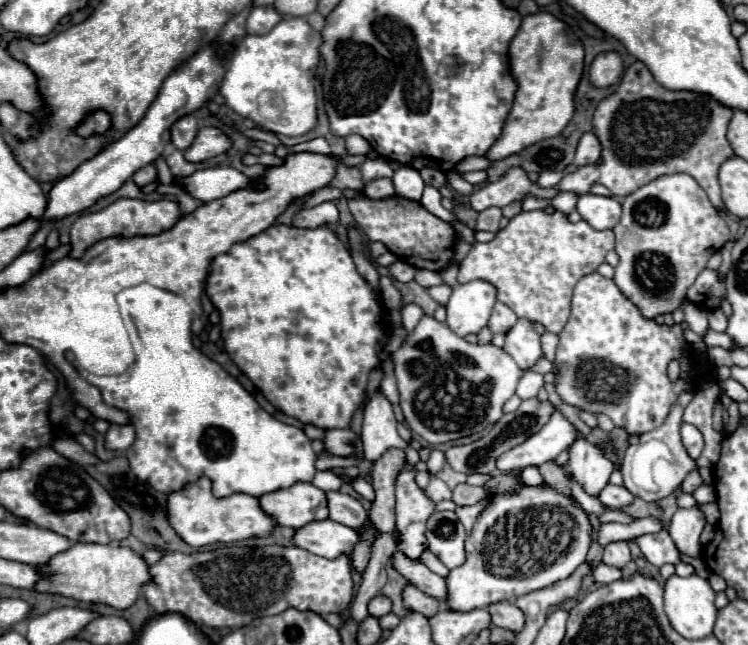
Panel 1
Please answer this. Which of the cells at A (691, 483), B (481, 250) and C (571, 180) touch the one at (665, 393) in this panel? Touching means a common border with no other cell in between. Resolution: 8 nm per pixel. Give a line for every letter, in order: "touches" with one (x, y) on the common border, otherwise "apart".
A: apart
B: touches (571, 298)
C: apart

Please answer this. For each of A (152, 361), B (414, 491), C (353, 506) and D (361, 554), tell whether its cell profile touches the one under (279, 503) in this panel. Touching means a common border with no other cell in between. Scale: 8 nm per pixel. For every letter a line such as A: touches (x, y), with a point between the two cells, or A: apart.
A: touches (284, 487)
B: apart
C: touches (326, 505)
D: apart

